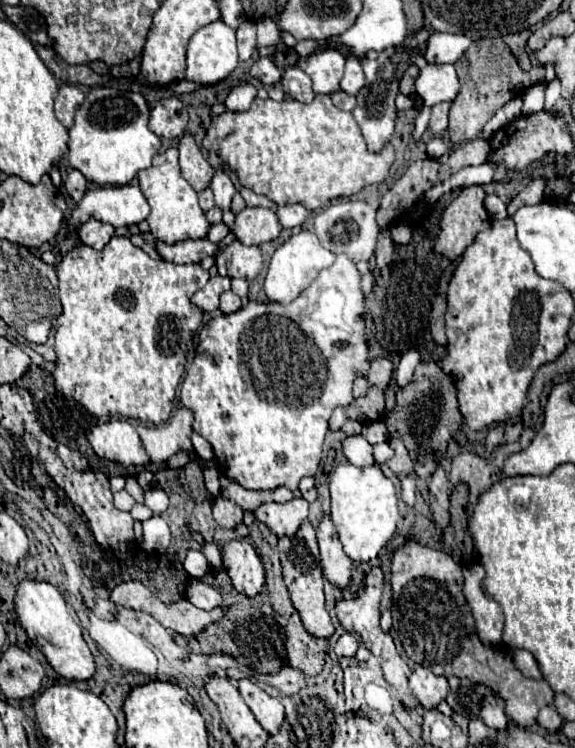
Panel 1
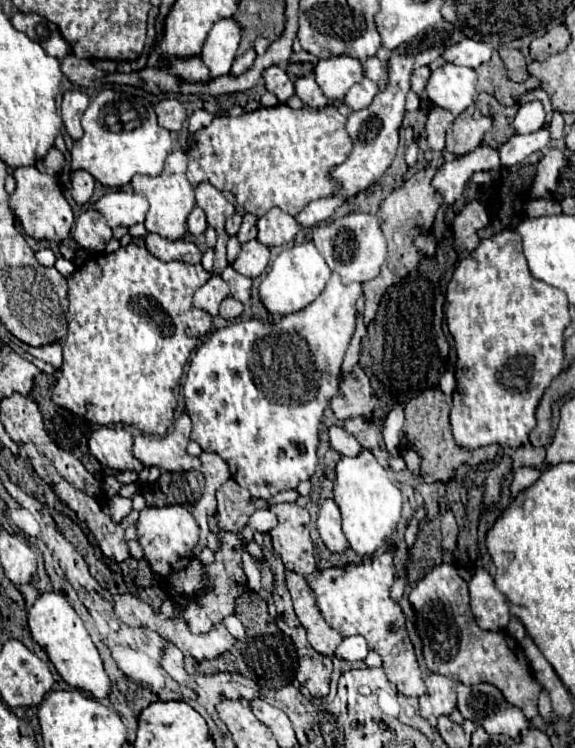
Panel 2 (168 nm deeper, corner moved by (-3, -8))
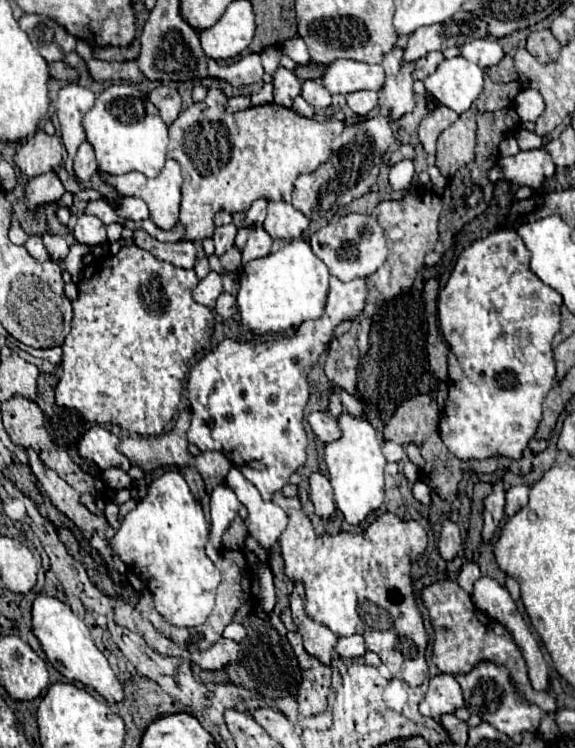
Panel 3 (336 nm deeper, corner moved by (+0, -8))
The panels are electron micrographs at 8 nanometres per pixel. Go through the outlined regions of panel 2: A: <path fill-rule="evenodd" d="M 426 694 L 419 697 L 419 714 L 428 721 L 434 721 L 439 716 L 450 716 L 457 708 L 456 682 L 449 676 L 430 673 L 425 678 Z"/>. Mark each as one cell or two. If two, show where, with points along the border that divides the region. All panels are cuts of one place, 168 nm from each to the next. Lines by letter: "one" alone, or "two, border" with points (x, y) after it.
A: one

